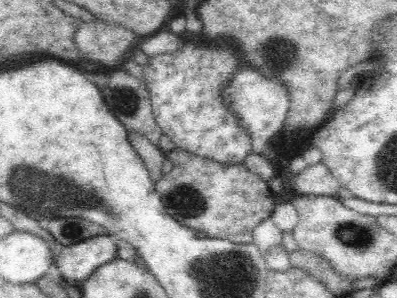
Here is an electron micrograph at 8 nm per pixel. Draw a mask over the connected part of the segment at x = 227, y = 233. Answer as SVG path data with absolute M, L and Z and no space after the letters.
M176 147L175 153L168 153L166 158L174 164L172 171L155 181L156 191L160 193L164 207L176 221L215 239L226 239L236 244L250 244L253 242L253 228L261 220L270 217L276 203L280 200L275 197L269 183L262 180L257 174L250 172L243 164L221 164L212 160L200 159Z

